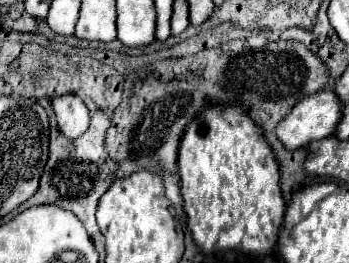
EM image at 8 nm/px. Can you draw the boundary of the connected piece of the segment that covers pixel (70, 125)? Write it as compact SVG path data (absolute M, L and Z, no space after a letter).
M61 95L51 101L57 127L67 139L83 135L89 127L89 109L77 95Z

